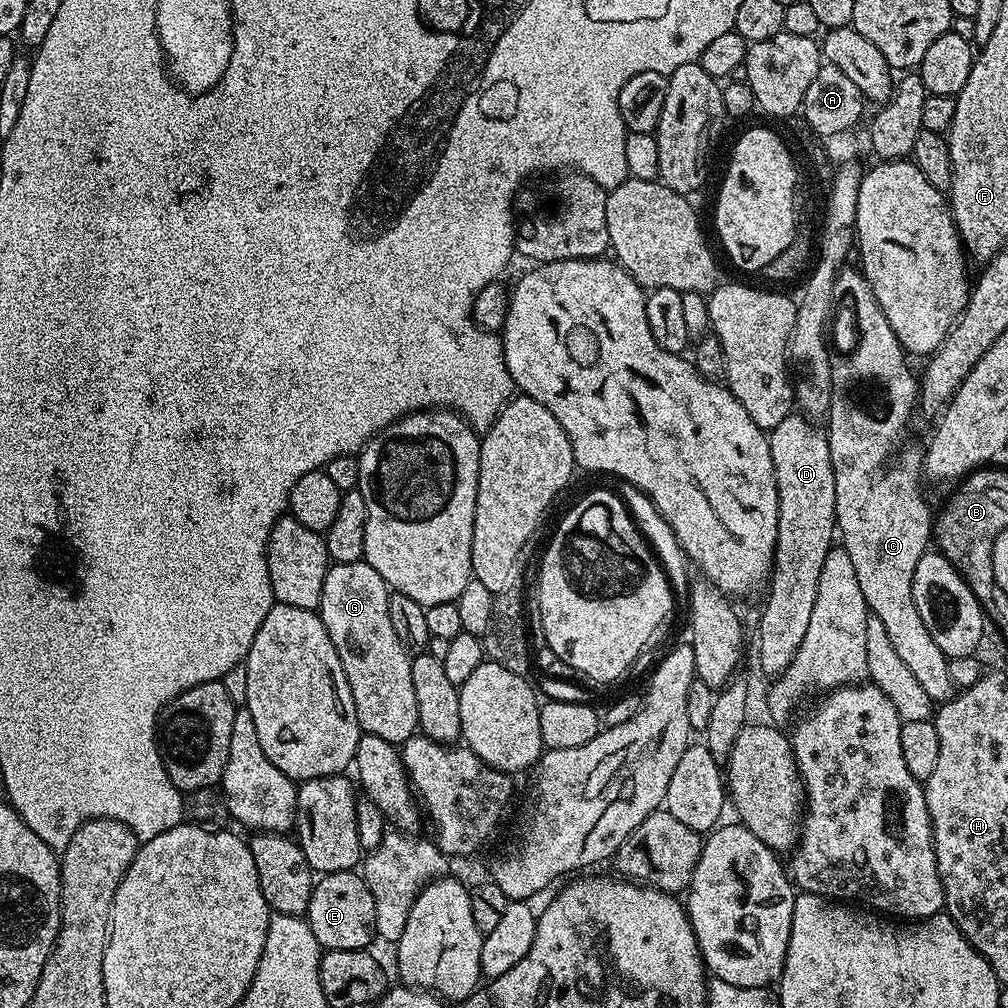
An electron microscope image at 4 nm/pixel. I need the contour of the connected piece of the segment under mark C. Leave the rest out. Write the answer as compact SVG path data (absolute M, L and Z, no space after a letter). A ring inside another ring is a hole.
M845 266L841 268L840 273L836 275L834 290L832 291L833 301L849 300L852 303L852 312L856 315L856 349L849 354L848 360L852 363L852 369L847 372L846 369L837 367L832 374L832 405L826 417L826 435L830 450L830 462L833 464L834 474L834 502L836 503L836 528L838 529L839 539L842 541L842 547L845 552L850 554L851 563L854 565L855 575L858 577L859 589L862 590L862 598L866 598L868 610L871 615L876 616L886 626L886 632L890 636L891 645L894 646L895 653L902 658L903 665L915 675L919 685L926 690L933 702L943 702L952 699L954 695L954 685L950 678L948 669L949 657L944 655L942 650L938 650L938 642L930 638L930 630L926 630L926 622L922 622L922 614L918 614L918 606L914 606L914 570L918 570L918 562L924 557L925 552L929 551L930 541L934 536L934 512L928 509L928 504L924 501L924 496L920 493L920 476L922 477L922 452L919 448L908 448L892 464L892 455L896 452L896 447L900 444L900 439L904 436L904 431L908 428L908 423L912 420L912 411L915 413L918 408L918 376L908 369L906 353L904 347L898 342L898 334L894 334L894 329L890 327L890 321L886 319L886 314L882 314L882 306L878 306L878 298L874 298L874 290L870 282L865 278L863 271L859 267ZM848 380L852 384L869 384L872 388L880 391L880 401L877 404L871 404L868 396L864 392L852 392L848 396Z

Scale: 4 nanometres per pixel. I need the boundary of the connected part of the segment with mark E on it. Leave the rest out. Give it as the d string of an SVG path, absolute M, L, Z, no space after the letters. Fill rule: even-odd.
M359 871L330 872L312 885L310 906L306 913L310 930L324 950L364 950L376 936L374 894Z

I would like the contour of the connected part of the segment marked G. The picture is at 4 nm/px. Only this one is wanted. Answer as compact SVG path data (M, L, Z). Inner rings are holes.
M364 560L332 564L322 582L318 615L326 626L326 634L330 634L330 642L334 642L334 650L338 650L342 670L350 682L350 694L354 694L354 710L358 714L361 733L369 732L400 746L405 740L417 735L420 723L418 701L414 698L414 682L410 678L412 656L409 649L398 642L398 634L394 634L394 625L390 622L389 595L390 589L382 574L378 574L378 570L374 570L374 566Z

